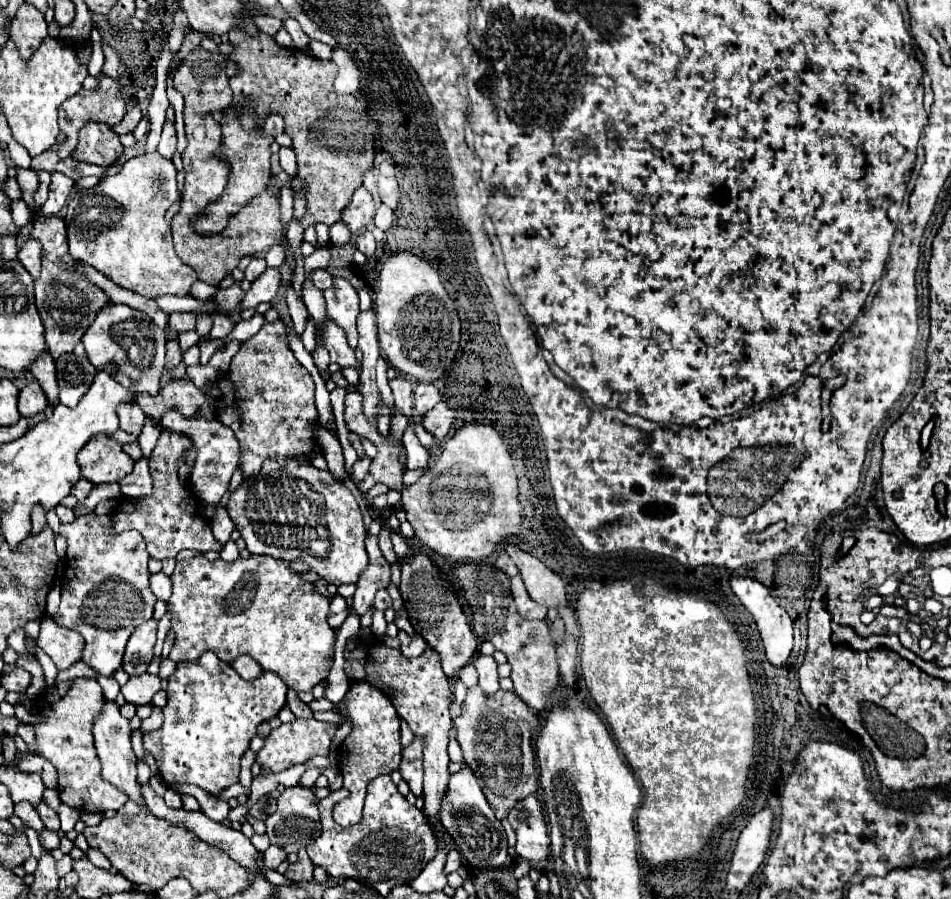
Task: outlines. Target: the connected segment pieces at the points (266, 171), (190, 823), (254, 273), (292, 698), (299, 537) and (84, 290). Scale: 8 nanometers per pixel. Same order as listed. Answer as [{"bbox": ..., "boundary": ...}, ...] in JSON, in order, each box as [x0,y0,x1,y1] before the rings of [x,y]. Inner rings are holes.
[{"bbox":[196,108,272,234],"boundary":[[[226,108],[224,110],[226,118],[222,120],[222,140],[224,140],[224,146],[222,146],[222,154],[228,158],[230,162],[230,182],[226,186],[226,192],[222,194],[222,198],[214,204],[210,204],[206,210],[204,210],[204,216],[206,218],[198,218],[196,220],[196,230],[200,234],[214,234],[214,232],[222,232],[226,228],[226,220],[230,216],[234,216],[246,202],[250,202],[254,196],[258,196],[264,188],[266,188],[266,182],[270,178],[270,144],[272,144],[272,136],[264,136],[262,132],[246,132],[242,126],[240,126],[240,120],[236,116],[236,112],[232,108]]]},{"bbox":[142,784,260,870],"boundary":[[[148,784],[142,786],[142,794],[144,794],[144,798],[146,798],[148,810],[150,810],[152,814],[156,814],[158,818],[170,822],[172,826],[186,826],[186,830],[194,832],[200,840],[222,848],[222,850],[224,850],[230,858],[234,858],[238,864],[242,864],[242,866],[246,866],[246,868],[250,868],[250,870],[260,870],[260,866],[254,862],[254,858],[256,858],[258,852],[256,852],[256,848],[252,846],[252,842],[250,842],[242,832],[236,832],[236,830],[232,830],[232,828],[226,828],[222,822],[214,822],[214,820],[210,820],[210,818],[208,818],[206,814],[202,814],[202,812],[190,812],[190,810],[184,810],[184,808],[168,808],[166,802],[164,802],[164,798],[156,796]]]},{"bbox":[246,258,266,282],"boundary":[[[252,258],[252,262],[248,264],[248,268],[246,268],[246,280],[250,280],[250,282],[254,282],[262,272],[266,270],[266,260],[264,258]]]},{"bbox":[286,688,312,718],"boundary":[[[291,688],[287,692],[286,705],[294,712],[296,718],[312,718],[312,710],[296,696],[296,692]]]},{"bbox":[226,456,368,584],"boundary":[[[294,456],[286,460],[286,466],[276,462],[274,472],[276,474],[254,474],[254,478],[244,478],[228,500],[226,508],[236,524],[236,530],[242,534],[246,548],[252,554],[266,554],[286,562],[298,560],[310,566],[328,584],[356,584],[368,564],[368,554],[364,550],[366,528],[354,494],[340,480],[336,480],[330,470],[318,470],[310,462]]]},{"bbox":[30,212,108,358],"boundary":[[[36,212],[30,216],[30,238],[38,240],[42,244],[42,272],[40,278],[34,280],[34,288],[36,288],[36,306],[40,312],[40,318],[44,322],[44,338],[46,338],[46,346],[52,354],[52,358],[60,358],[66,352],[72,352],[76,342],[84,336],[86,328],[94,322],[94,316],[100,308],[104,308],[108,304],[108,296],[94,284],[86,282],[82,274],[74,272],[74,258],[68,254],[68,240],[66,240],[66,226],[64,220],[58,216],[44,216],[42,212]]]}]

